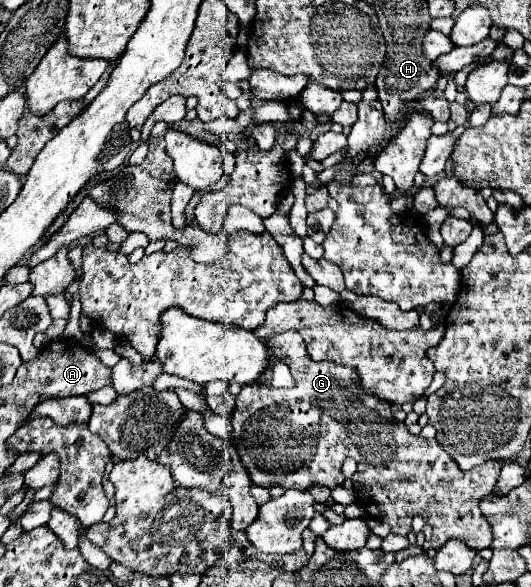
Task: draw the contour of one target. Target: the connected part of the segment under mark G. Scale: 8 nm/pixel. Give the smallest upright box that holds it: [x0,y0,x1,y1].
[232,331,500,553]

